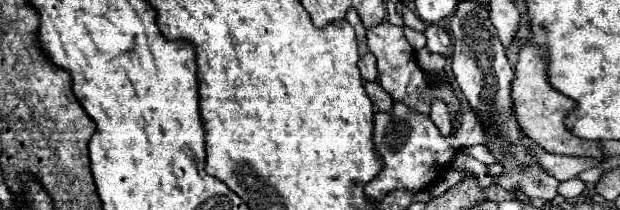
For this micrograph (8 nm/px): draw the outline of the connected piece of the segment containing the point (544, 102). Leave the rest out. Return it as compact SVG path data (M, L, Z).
M529 29L529 37L525 39L525 45L519 51L519 61L515 65L515 77L511 81L511 99L513 99L513 111L519 121L519 127L533 143L543 147L547 153L555 155L571 155L571 157L603 157L597 141L585 141L575 137L565 125L563 119L569 109L573 109L573 99L565 97L563 93L557 93L557 89L551 87L549 75L547 75L547 59L543 51L533 43L533 33Z

